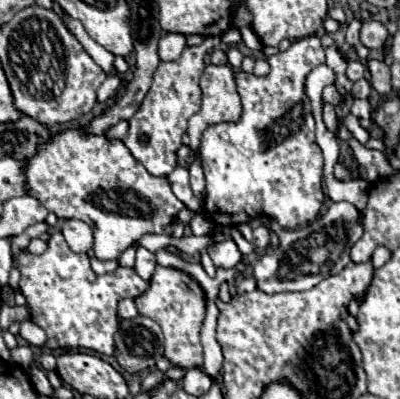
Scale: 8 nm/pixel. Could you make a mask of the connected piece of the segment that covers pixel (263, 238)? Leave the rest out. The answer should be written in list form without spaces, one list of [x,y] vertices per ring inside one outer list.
[[[265,227],[253,229],[253,241],[251,241],[251,245],[255,249],[265,249],[269,245],[269,231]]]

